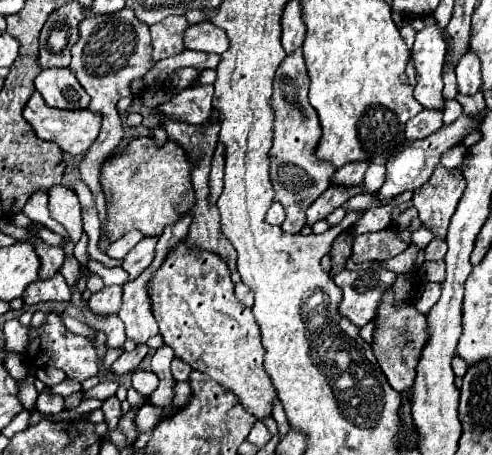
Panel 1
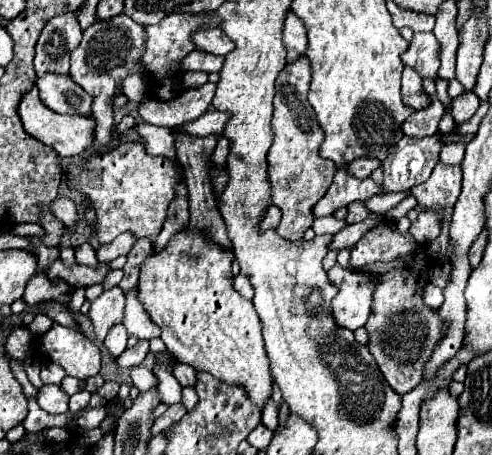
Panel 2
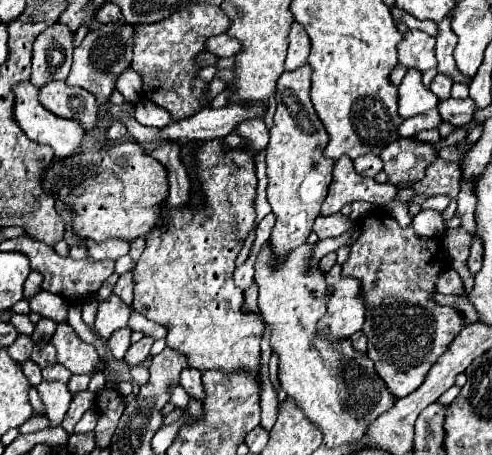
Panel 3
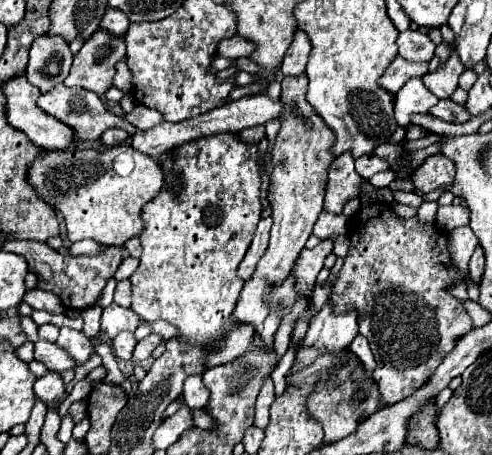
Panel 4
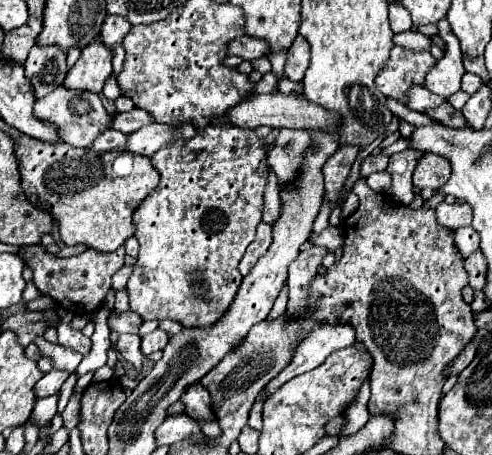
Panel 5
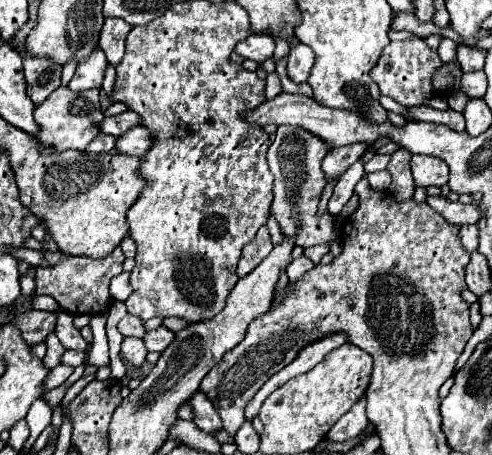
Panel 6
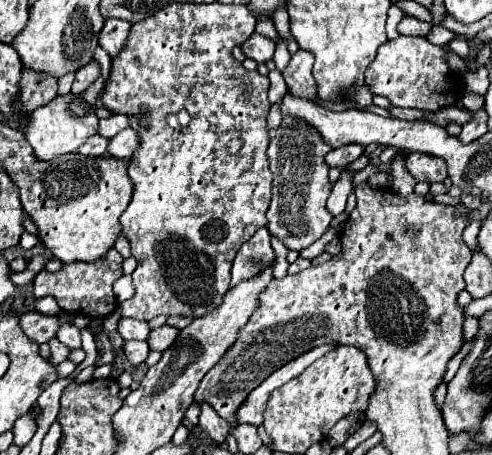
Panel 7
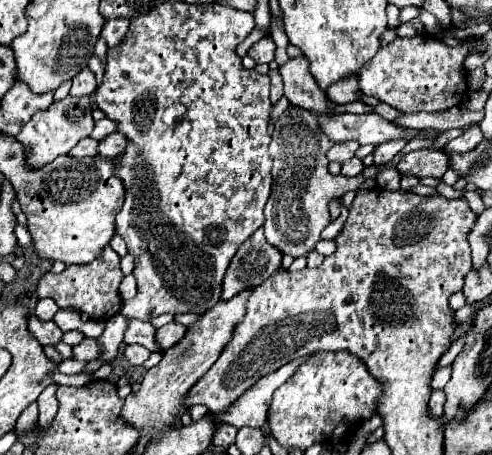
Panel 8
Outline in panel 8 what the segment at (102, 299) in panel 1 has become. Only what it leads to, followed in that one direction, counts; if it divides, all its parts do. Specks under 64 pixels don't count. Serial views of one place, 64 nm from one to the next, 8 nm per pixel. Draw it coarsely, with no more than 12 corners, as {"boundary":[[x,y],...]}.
{"boundary":[[130,320],[124,332],[126,344],[160,352],[150,322]]}

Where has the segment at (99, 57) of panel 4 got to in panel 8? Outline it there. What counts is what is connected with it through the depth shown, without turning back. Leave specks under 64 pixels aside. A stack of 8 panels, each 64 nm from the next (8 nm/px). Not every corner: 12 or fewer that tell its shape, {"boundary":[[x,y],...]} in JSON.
{"boundary":[[84,68],[74,76],[70,94],[96,90],[94,72]]}

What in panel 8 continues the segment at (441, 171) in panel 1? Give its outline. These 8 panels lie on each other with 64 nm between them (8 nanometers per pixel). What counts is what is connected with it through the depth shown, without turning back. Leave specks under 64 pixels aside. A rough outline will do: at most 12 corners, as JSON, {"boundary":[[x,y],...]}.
{"boundary":[[422,148],[396,168],[406,176],[442,178],[444,152]]}

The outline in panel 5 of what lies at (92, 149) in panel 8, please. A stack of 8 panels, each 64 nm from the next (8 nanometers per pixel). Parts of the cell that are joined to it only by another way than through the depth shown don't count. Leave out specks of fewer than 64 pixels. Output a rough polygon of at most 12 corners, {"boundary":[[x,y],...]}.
{"boundary":[[116,130],[102,132],[92,148],[96,152],[122,150],[128,136]]}

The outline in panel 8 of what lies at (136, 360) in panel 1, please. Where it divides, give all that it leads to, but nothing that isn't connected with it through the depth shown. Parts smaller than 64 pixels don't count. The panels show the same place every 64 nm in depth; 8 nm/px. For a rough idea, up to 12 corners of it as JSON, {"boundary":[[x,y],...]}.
{"boundary":[[170,322],[156,330],[156,344],[168,350],[184,336],[186,326]]}

